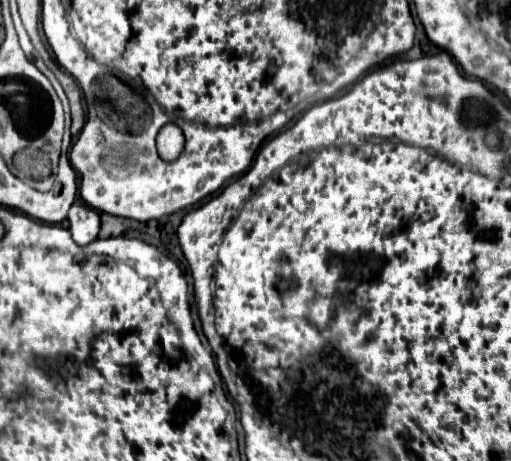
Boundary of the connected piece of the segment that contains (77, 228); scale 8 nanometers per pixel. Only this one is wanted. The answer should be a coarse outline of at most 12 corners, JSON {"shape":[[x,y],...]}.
{"shape":[[88,205],[68,213],[72,237],[80,247],[98,239],[100,215]]}

